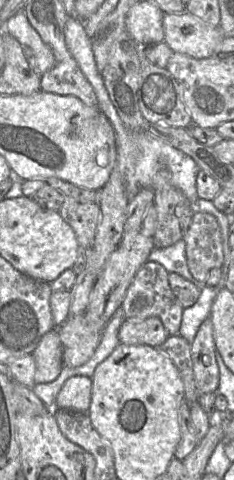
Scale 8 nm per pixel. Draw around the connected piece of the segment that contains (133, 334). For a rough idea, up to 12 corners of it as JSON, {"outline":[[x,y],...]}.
{"outline":[[158,317],[125,320],[120,344],[158,347],[170,335]]}

